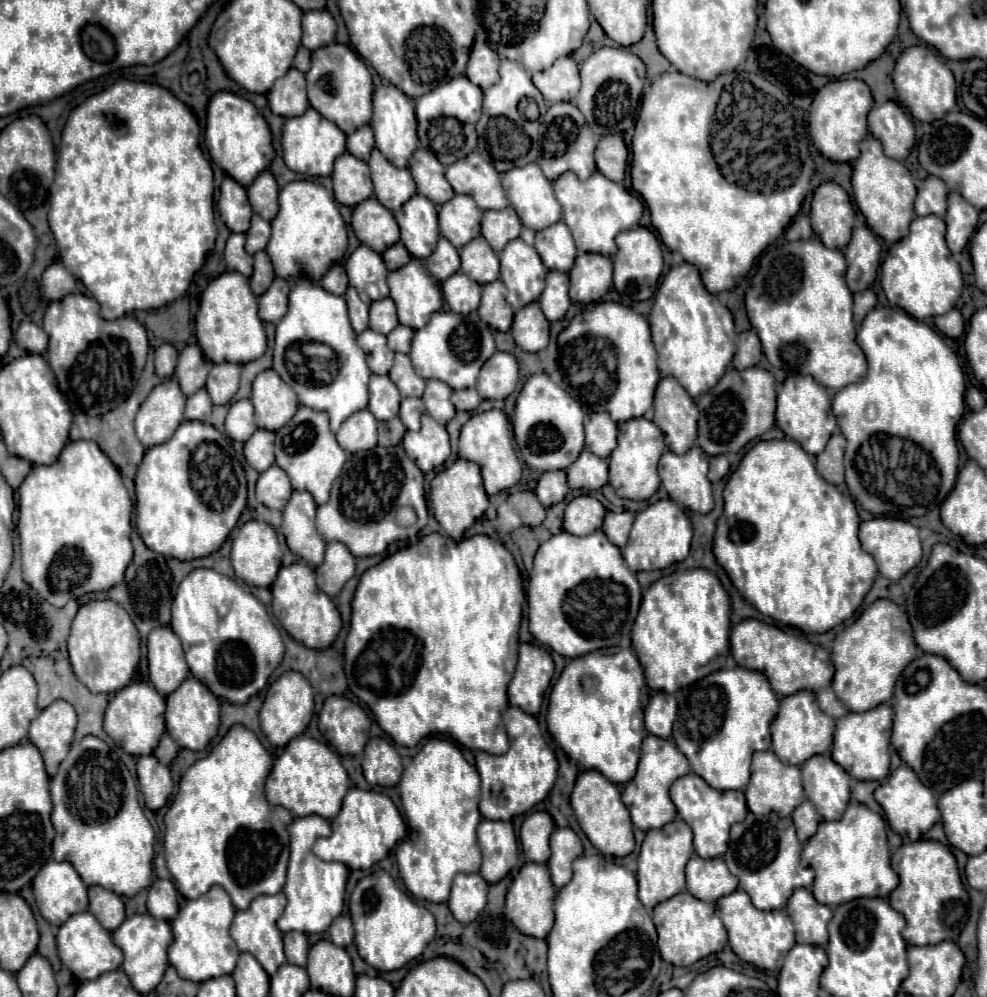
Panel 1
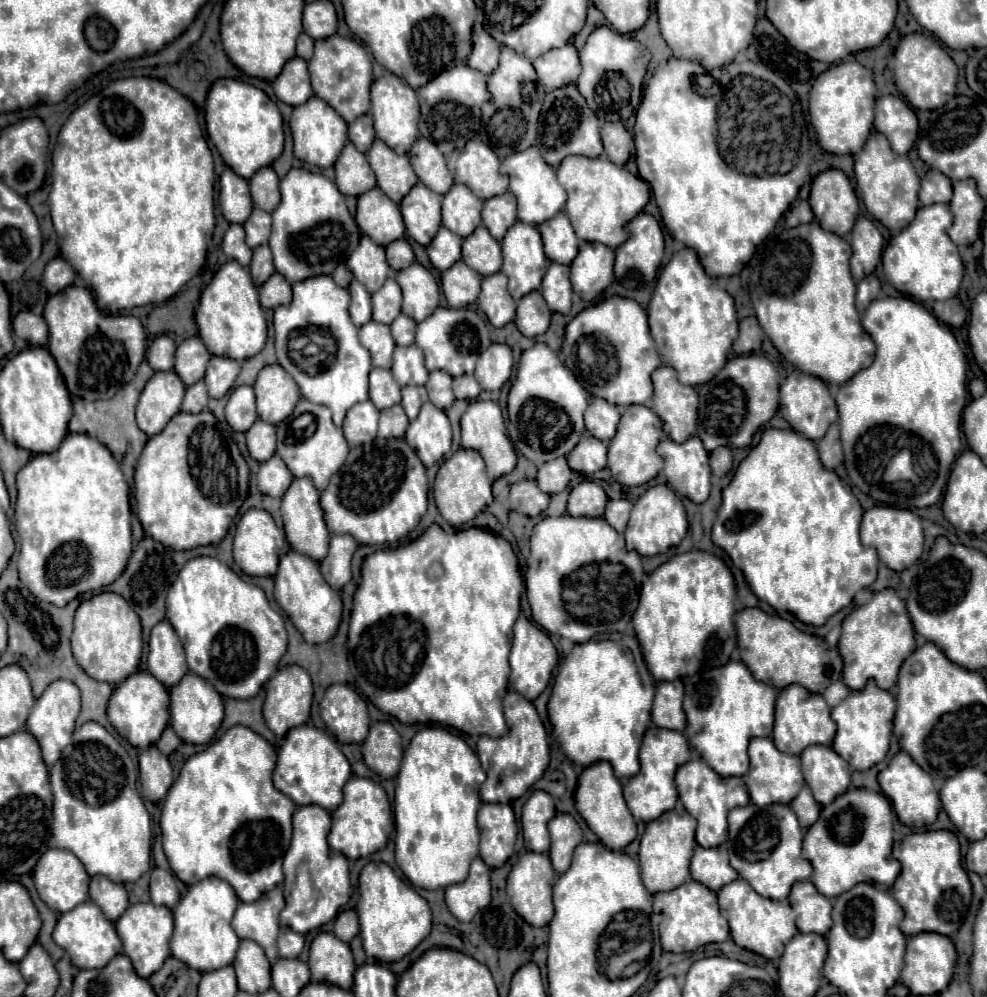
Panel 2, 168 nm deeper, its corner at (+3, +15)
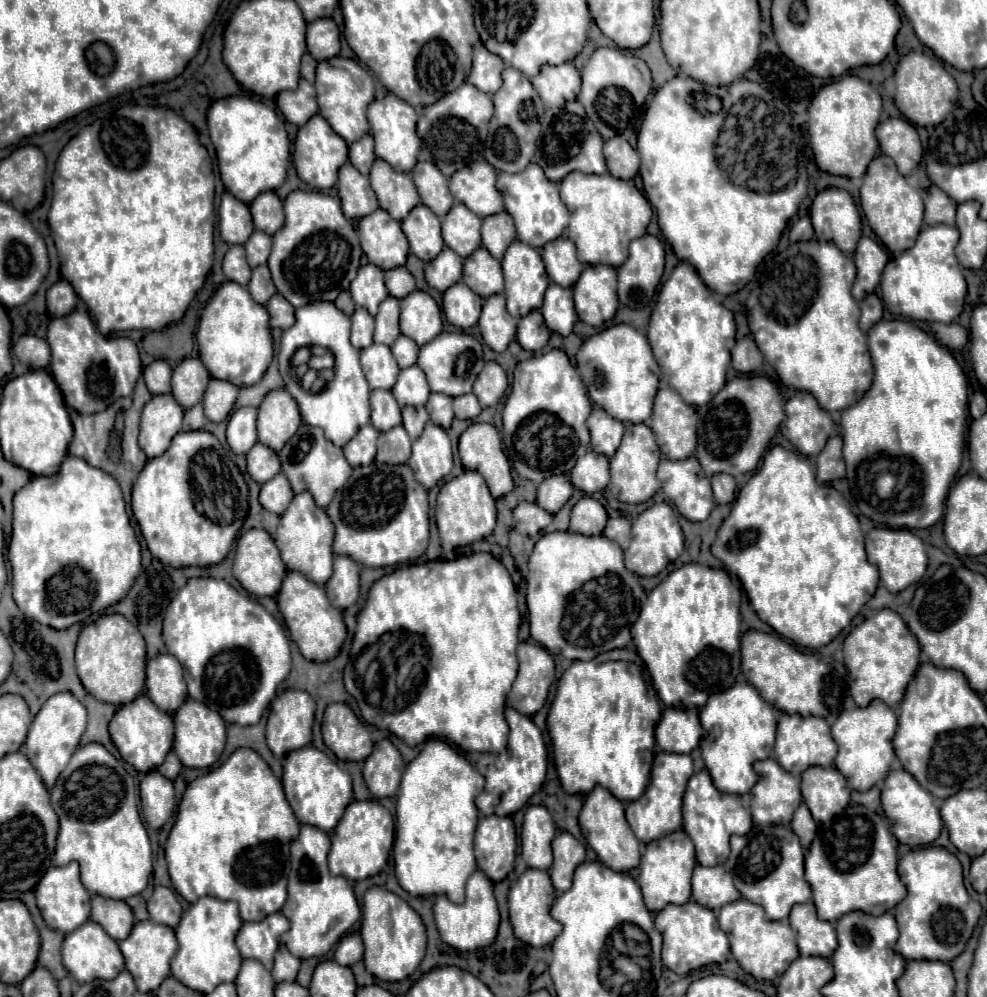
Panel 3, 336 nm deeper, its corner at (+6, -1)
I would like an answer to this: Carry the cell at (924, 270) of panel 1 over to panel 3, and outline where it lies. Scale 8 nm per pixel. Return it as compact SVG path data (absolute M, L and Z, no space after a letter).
M924 226L914 248L902 252L900 256L888 262L882 276L882 300L890 312L912 318L912 320L928 320L928 322L954 322L966 298L966 280L962 274L962 266L956 260L954 248L960 240L960 232L956 226Z

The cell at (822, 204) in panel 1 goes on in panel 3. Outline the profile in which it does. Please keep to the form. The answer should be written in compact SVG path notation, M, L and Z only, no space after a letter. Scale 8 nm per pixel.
M828 188L820 192L810 208L818 240L832 240L842 252L852 254L862 234L862 220L846 190Z

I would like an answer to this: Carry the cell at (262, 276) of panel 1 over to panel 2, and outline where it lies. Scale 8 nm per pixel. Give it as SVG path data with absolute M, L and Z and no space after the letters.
M263 244L263 246L259 246L259 248L253 250L253 260L251 260L249 272L251 272L251 278L253 278L255 286L261 286L271 276L271 272L275 272L269 246Z

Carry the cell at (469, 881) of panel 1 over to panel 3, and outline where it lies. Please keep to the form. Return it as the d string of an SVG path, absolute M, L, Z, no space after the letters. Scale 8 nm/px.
M476 870L466 884L464 904L452 904L444 894L434 896L432 914L434 914L434 922L436 922L442 942L446 942L448 946L452 946L460 952L474 952L474 950L486 948L494 942L494 938L498 934L500 912L498 912L498 904L496 904L492 888L494 888L494 882L488 880L488 876L484 876L484 872Z

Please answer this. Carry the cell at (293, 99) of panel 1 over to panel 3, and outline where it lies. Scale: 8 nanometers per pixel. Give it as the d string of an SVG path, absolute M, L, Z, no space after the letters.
M300 80L296 90L284 90L276 98L278 108L282 110L284 118L296 126L306 124L314 114L318 114L316 90L308 80Z

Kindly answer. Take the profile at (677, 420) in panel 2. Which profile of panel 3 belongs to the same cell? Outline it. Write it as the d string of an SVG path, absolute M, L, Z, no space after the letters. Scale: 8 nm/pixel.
M668 386L660 388L654 400L654 412L650 418L650 428L656 434L656 442L660 446L660 452L668 458L668 460L684 460L688 456L694 454L696 448L696 424L698 424L698 416L696 410L688 404L684 404L684 400L680 400L680 394Z

